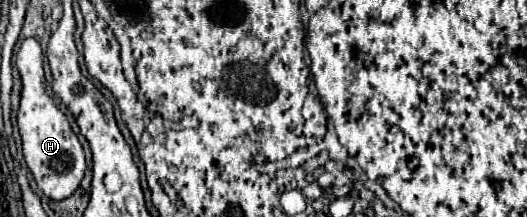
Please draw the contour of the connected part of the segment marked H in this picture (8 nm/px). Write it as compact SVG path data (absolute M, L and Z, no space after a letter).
M33 37L25 39L17 51L17 69L23 81L17 123L19 123L21 141L23 141L23 157L27 161L27 167L33 173L37 187L49 199L61 201L71 197L79 187L85 173L85 153L67 117L57 109L57 105L45 91L45 77L43 77L41 63L43 63L43 55L41 55L39 43Z

